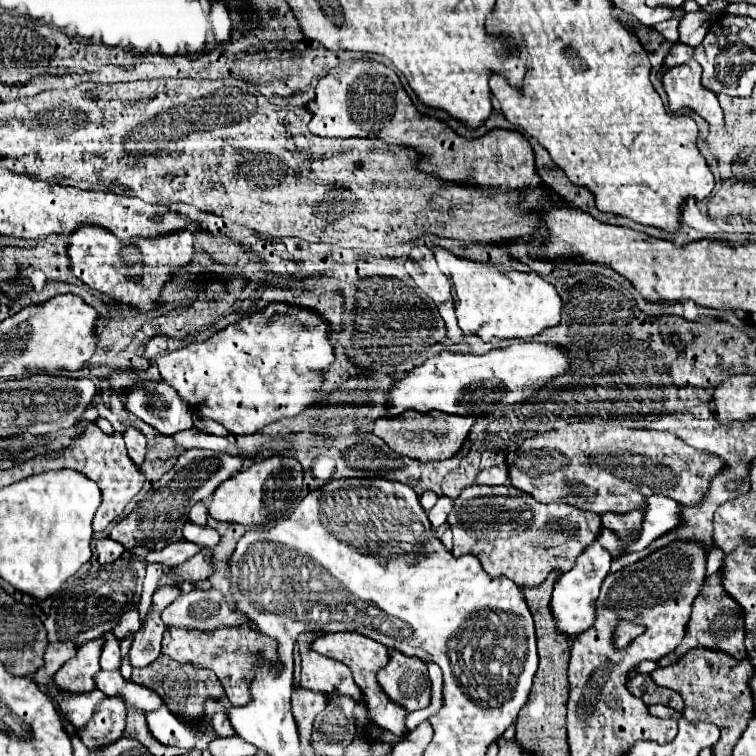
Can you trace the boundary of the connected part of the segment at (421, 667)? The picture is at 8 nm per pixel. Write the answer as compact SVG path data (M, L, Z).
M391 650L387 666L377 672L377 682L391 702L399 702L407 712L429 706L431 682L427 682L427 664Z

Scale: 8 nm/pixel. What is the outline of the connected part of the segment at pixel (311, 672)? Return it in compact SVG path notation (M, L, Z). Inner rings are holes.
M306 632L298 637L297 643L299 644L299 652L301 652L301 686L317 690L317 692L325 692L325 694L339 692L339 694L353 696L357 700L357 708L355 708L357 724L361 728L373 724L367 718L365 706L361 702L361 692L353 682L351 670L345 664L331 660L327 656L321 656L309 648L311 640L315 640L321 634L324 633Z

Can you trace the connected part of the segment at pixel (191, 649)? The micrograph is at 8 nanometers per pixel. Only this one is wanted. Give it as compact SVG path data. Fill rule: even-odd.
M241 626L217 628L213 632L167 628L163 634L161 652L171 656L177 662L191 662L195 666L213 670L225 688L227 698L233 702L233 706L243 706L245 702L249 702L247 688L249 688L249 682L253 676L253 654L265 654L267 658L277 658L277 644L263 634L259 634L251 628L241 628Z

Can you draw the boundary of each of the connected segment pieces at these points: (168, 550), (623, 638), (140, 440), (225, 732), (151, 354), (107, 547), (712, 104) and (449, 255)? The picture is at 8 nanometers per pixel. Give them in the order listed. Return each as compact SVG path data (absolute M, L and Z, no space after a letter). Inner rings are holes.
M189 540L171 542L163 550L153 550L151 554L147 554L145 562L161 562L163 566L177 566L177 564L187 562L191 556L195 556L201 550L203 550L203 546L189 542Z
M621 622L615 630L615 646L617 648L625 648L635 636L639 636L645 630L645 626L641 624L633 624L633 622Z
M125 432L123 436L125 436L125 444L127 444L131 460L137 466L141 466L145 460L145 436L141 432Z
M215 714L213 720L211 720L211 726L213 726L213 730L215 730L217 736L233 736L235 734L235 730L229 724L229 720L227 720L225 714Z
M153 336L145 346L145 358L155 358L157 354L163 354L167 350L167 336Z
M101 538L101 540L97 540L95 548L97 548L97 554L99 554L99 562L101 564L113 562L119 556L123 556L123 552L125 552L125 546L121 546L119 542L115 542L113 538Z
M697 62L665 70L661 74L661 82L669 96L671 112L691 108L709 124L723 124L723 110L719 100L711 90L701 86L701 66Z
M433 244L435 260L441 272L451 280L455 292L455 312L465 334L477 334L485 342L493 338L531 338L547 326L559 324L561 298L553 284L545 282L535 272L501 270L495 262L471 260L455 256L451 250Z

